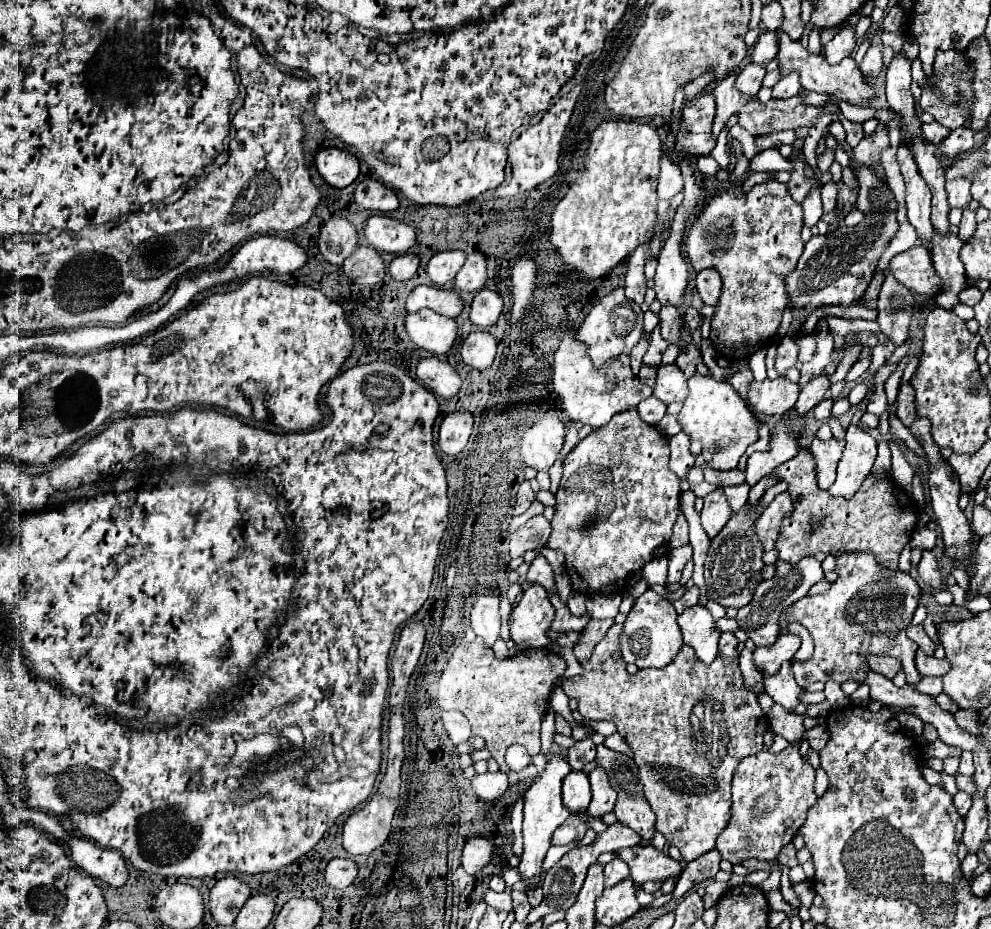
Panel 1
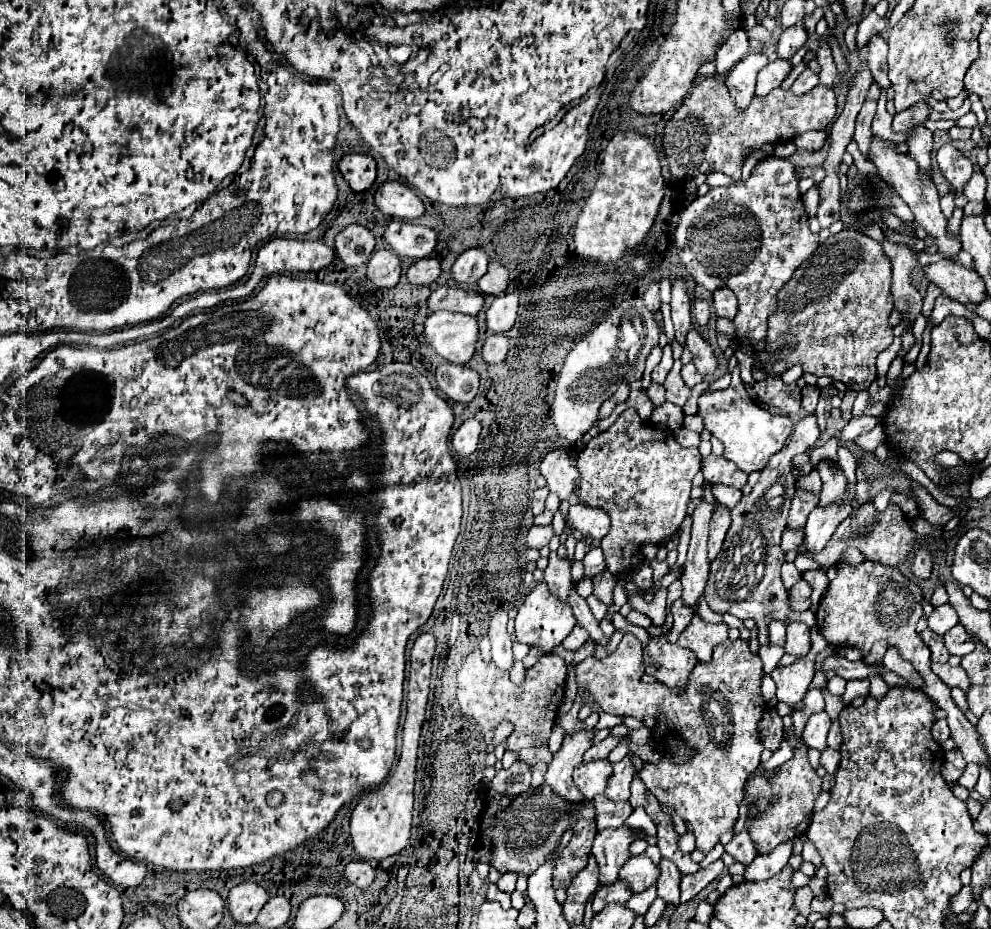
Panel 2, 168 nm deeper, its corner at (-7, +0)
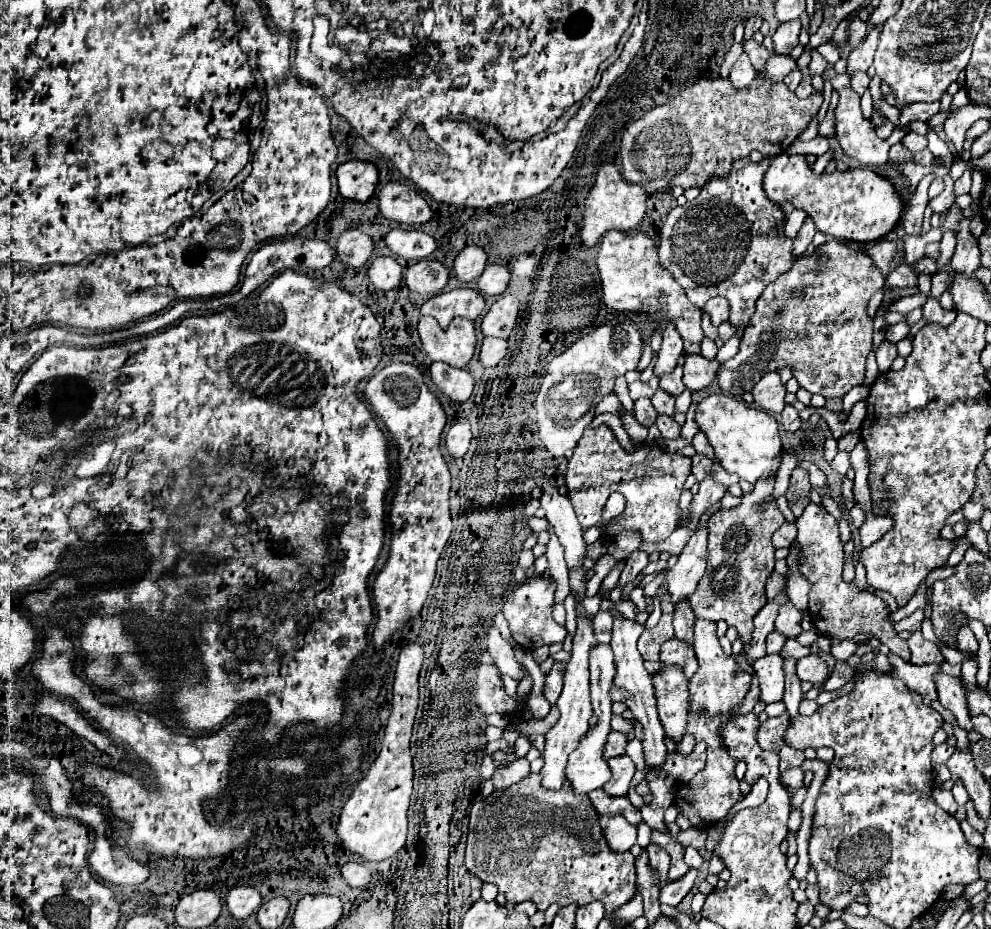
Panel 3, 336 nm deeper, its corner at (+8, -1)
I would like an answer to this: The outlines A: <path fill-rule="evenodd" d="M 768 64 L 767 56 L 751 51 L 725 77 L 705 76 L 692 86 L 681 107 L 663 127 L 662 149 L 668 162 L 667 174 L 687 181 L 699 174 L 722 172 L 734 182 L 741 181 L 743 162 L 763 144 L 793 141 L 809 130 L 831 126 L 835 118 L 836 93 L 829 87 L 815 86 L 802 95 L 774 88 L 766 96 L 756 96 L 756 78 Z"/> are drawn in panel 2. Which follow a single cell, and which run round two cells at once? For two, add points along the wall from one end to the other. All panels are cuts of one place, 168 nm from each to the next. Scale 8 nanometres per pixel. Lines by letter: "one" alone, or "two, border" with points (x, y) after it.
A: two, border (724, 78), (723, 81), (730, 97), (740, 108), (744, 108), (755, 95)

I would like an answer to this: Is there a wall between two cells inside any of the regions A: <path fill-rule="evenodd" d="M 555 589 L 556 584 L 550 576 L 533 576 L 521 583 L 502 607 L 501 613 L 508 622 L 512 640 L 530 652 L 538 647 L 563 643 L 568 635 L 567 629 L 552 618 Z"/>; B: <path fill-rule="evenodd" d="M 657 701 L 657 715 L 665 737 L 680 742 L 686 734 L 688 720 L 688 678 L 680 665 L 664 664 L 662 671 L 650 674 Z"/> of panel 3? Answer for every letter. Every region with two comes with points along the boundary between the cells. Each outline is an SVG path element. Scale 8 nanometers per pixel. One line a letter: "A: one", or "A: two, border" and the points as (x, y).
A: one
B: one

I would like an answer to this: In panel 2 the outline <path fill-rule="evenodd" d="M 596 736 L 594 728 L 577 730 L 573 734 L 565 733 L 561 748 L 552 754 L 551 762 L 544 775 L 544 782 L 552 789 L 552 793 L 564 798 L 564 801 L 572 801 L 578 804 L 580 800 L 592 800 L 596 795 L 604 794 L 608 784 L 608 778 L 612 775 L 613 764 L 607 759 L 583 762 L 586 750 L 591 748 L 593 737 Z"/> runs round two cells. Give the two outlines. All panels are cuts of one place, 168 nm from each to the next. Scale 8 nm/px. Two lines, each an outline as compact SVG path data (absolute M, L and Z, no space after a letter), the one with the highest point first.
M594 728L577 730L573 734L565 733L561 748L552 754L552 760L548 762L544 782L551 787L552 793L564 798L564 801L578 804L580 800L584 800L572 780L572 775L583 762L583 756L591 748L595 736Z
M607 759L582 762L574 770L572 780L583 798L592 800L596 795L604 794L612 770L613 764Z

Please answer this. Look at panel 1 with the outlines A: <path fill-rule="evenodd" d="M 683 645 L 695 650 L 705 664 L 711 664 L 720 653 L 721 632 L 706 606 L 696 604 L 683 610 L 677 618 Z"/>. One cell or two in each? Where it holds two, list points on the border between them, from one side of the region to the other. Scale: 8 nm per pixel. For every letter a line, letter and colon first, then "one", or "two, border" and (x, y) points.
A: one

